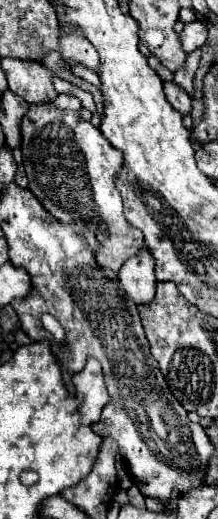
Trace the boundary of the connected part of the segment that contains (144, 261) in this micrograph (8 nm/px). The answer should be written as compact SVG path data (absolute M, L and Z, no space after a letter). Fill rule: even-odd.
M143 248L137 256L129 258L123 268L119 270L119 282L125 288L127 296L137 304L149 304L155 298L155 272L153 272L153 258Z

